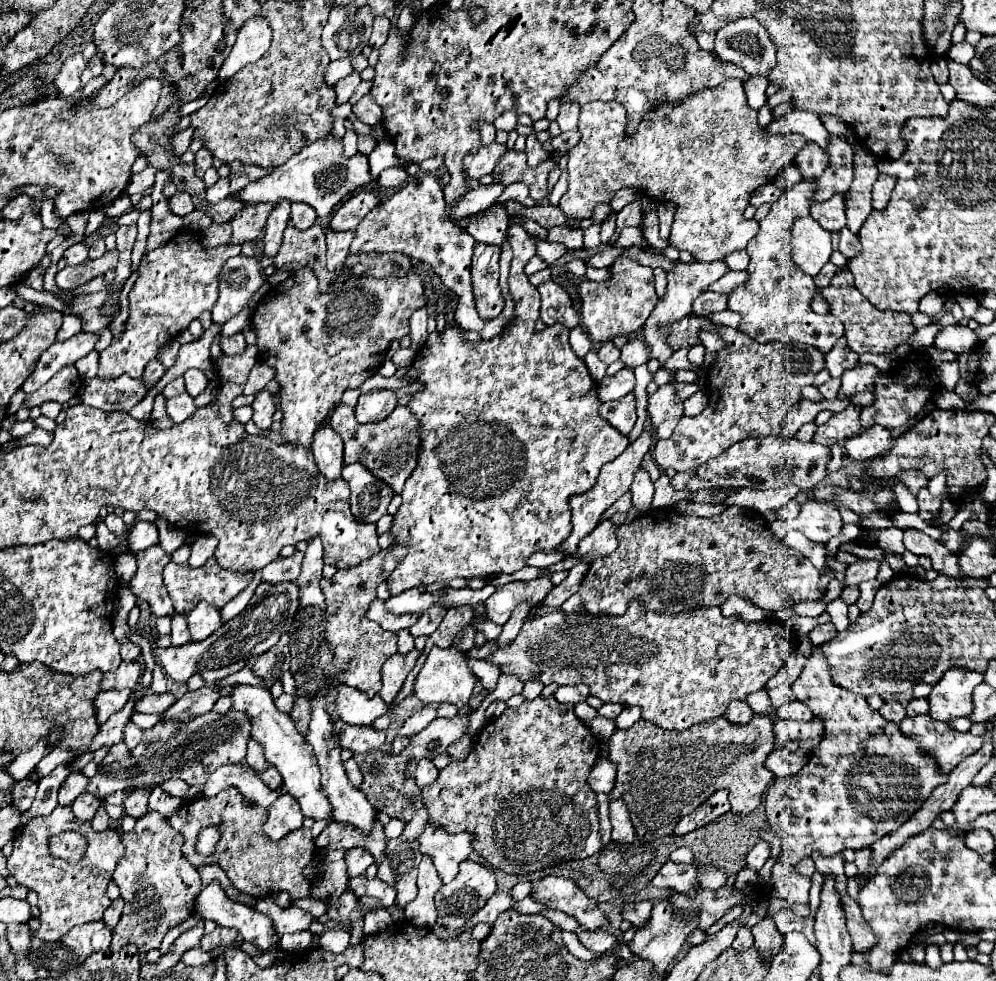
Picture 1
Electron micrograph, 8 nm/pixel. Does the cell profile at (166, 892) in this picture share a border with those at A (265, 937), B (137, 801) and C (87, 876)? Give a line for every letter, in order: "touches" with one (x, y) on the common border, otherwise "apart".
A: touches (194, 899)
B: touches (142, 816)
C: touches (121, 855)

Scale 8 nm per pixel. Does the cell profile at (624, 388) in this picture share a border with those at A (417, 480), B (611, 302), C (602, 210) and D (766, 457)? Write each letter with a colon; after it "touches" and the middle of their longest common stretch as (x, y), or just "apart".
A: touches (597, 393)
B: apart
C: apart
D: apart

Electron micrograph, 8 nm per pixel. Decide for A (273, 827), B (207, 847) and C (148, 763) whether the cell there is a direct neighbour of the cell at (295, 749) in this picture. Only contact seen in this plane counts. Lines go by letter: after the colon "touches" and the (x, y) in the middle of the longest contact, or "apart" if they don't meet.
A: touches (296, 801)
B: apart
C: touches (245, 716)

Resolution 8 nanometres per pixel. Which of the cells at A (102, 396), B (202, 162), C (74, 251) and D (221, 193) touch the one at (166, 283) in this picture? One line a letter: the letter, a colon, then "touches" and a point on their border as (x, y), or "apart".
A: touches (118, 377)
B: apart
C: apart
D: apart

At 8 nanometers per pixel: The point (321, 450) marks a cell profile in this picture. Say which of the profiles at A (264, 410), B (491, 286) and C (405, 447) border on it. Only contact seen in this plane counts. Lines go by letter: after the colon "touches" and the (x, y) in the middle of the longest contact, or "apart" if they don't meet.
A: apart
B: apart
C: touches (340, 439)

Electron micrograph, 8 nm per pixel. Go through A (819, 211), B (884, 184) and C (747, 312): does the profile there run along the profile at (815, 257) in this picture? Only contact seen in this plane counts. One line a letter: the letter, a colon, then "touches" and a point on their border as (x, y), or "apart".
A: touches (819, 223)
B: apart
C: touches (790, 252)

